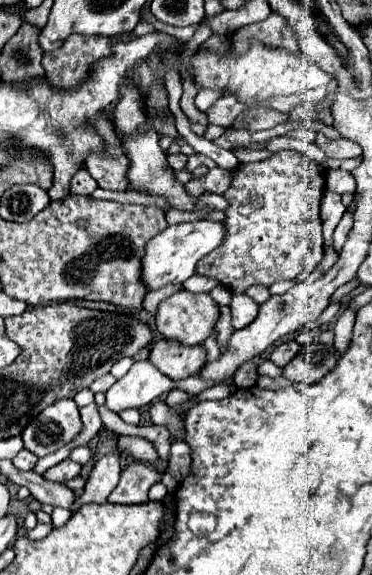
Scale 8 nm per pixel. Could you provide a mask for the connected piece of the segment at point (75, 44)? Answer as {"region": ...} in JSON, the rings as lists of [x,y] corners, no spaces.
{"region":[[[70,34],[58,50],[44,54],[42,58],[50,86],[56,86],[58,90],[80,86],[90,74],[90,68],[112,54],[112,44],[114,40],[106,36]]]}

